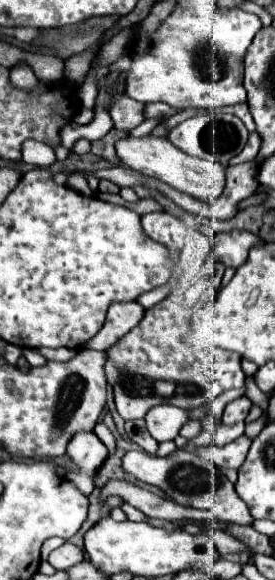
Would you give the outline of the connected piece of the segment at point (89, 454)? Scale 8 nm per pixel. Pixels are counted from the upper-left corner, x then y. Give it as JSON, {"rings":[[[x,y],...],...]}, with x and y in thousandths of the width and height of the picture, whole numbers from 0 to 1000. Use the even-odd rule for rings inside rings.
{"rings":[[[287,747],[244,767],[244,784],[265,805],[244,812],[236,826],[324,857],[345,843],[345,819],[389,795],[389,771],[353,757],[345,747]]]}

